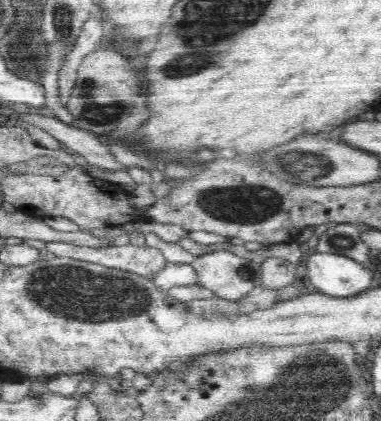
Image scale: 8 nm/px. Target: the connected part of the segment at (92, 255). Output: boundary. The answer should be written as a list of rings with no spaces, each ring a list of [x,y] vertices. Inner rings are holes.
[[[52,241],[46,242],[46,248],[58,257],[105,265],[111,269],[121,269],[147,278],[159,274],[168,263],[159,249],[137,247],[130,243],[123,247],[95,248]]]

